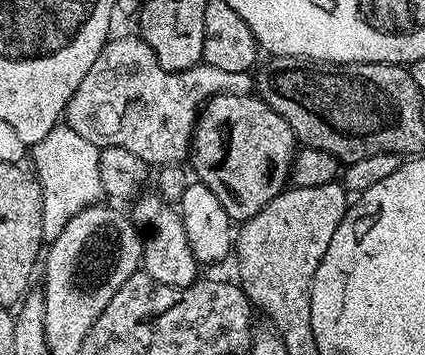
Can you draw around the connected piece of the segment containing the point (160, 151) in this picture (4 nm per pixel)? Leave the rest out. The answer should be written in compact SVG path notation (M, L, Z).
M111 36L105 47L96 55L96 63L88 70L88 75L80 79L80 87L72 95L66 105L65 124L88 139L88 143L97 145L99 149L108 147L124 147L124 151L132 151L132 155L140 155L147 165L163 167L178 165L190 156L190 140L194 137L194 124L203 105L211 97L219 97L222 93L249 94L255 88L256 81L250 73L233 73L220 71L220 67L212 67L205 63L194 65L179 73L170 73L156 59L152 47L148 47L141 36L117 37Z

